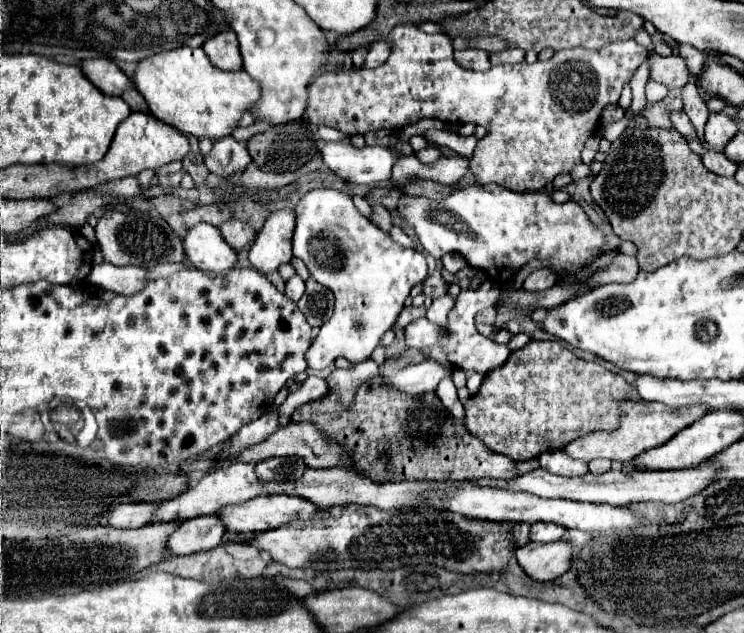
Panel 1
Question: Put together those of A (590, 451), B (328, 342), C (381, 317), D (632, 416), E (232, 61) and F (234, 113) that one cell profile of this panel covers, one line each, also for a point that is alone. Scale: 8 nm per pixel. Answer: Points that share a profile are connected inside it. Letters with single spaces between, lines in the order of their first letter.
A D
B C
E
F

